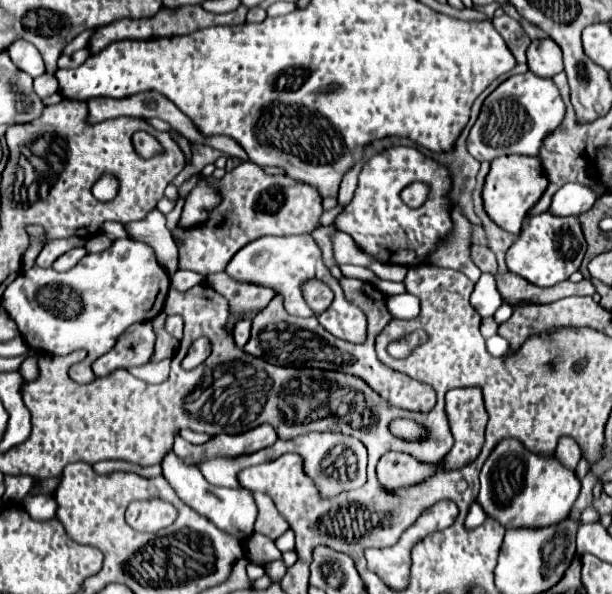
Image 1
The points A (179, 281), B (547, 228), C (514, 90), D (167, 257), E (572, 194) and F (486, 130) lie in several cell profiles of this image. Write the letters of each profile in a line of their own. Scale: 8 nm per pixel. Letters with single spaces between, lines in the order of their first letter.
A
B
C F
D
E

